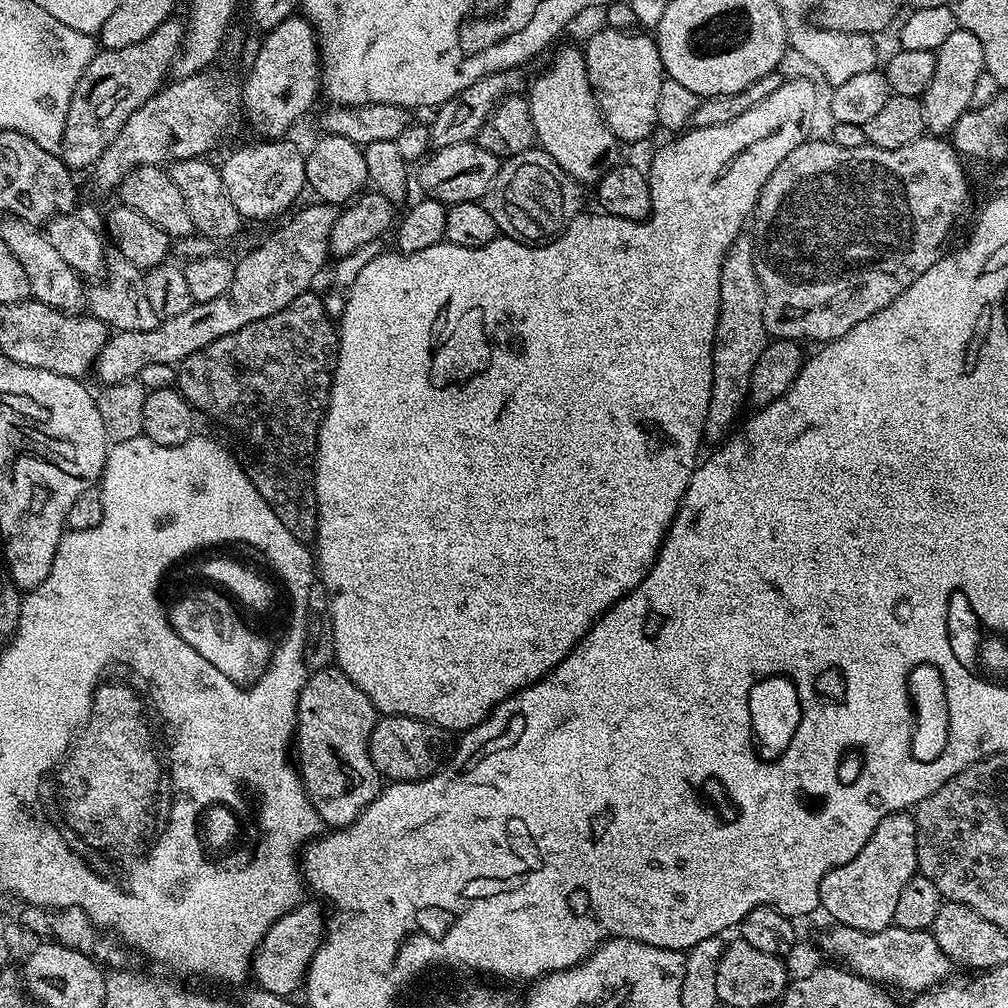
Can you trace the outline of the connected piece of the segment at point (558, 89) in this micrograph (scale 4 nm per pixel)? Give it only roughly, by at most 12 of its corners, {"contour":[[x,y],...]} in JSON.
{"contour":[[579,47],[526,99],[536,144],[581,185],[621,159]]}

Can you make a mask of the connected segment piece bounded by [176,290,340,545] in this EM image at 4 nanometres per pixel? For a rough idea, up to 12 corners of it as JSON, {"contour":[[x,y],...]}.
{"contour":[[315,291],[178,365],[252,443],[278,522],[316,538],[340,333]]}

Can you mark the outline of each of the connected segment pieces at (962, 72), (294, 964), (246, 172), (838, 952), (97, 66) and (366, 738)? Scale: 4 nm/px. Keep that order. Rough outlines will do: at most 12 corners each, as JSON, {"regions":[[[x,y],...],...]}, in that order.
{"regions":[[[957,27],[935,53],[920,105],[925,129],[951,133],[985,72],[978,38]],[[297,904],[250,961],[255,987],[301,991],[326,931],[321,905]],[[288,138],[219,165],[248,222],[283,217],[306,192],[305,153]],[[836,924],[820,944],[857,976],[911,994],[945,983],[931,931]],[[183,19],[97,51],[70,98],[58,155],[91,169],[165,87]],[[338,666],[296,703],[294,756],[329,829],[381,791],[374,702]]]}

